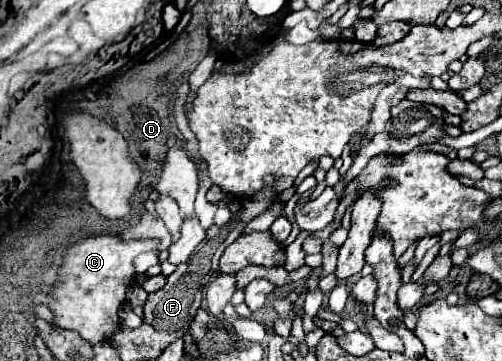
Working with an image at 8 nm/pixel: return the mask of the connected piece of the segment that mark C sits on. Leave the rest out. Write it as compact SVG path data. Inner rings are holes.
M110 234L82 238L72 244L58 266L58 278L48 290L48 308L54 312L54 326L64 330L76 330L88 342L100 342L110 338L120 324L118 310L124 304L126 290L134 280L132 260L140 252L154 250L156 244L152 240L132 240L124 242ZM84 286L88 286L88 300L72 298L72 294L84 294Z

